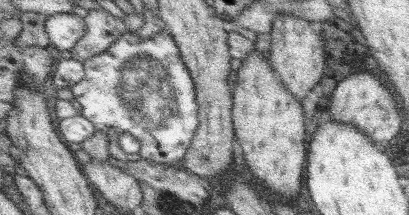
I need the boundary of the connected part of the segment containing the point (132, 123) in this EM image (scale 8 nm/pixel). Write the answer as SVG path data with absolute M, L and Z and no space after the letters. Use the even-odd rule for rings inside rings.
M166 30L147 38L126 31L118 37L118 41L114 41L106 49L106 52L86 59L83 66L85 74L71 87L72 93L82 107L80 115L88 119L95 130L106 134L110 156L120 161L150 160L171 166L184 157L199 125L197 114L199 105L195 100L192 76L181 61L173 37ZM124 133L134 136L141 143L138 153L134 155L123 153L123 148L118 145L118 138Z

